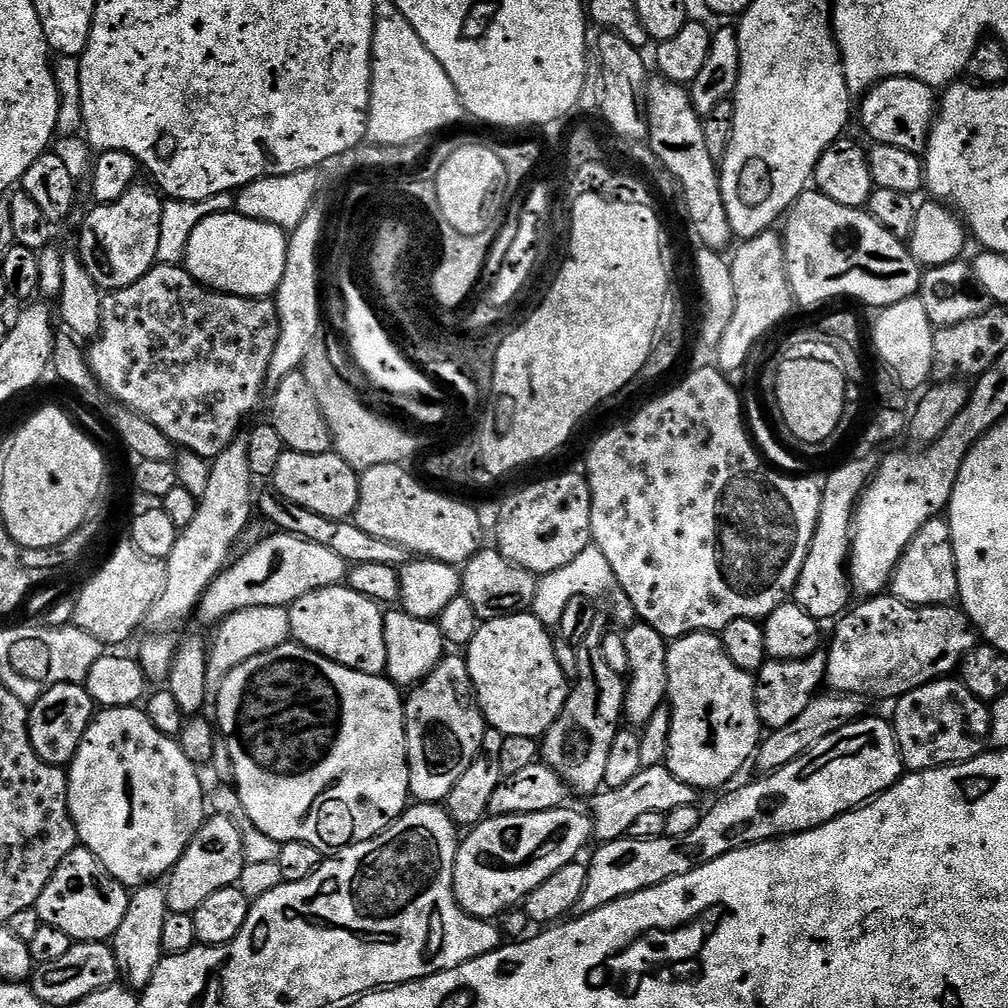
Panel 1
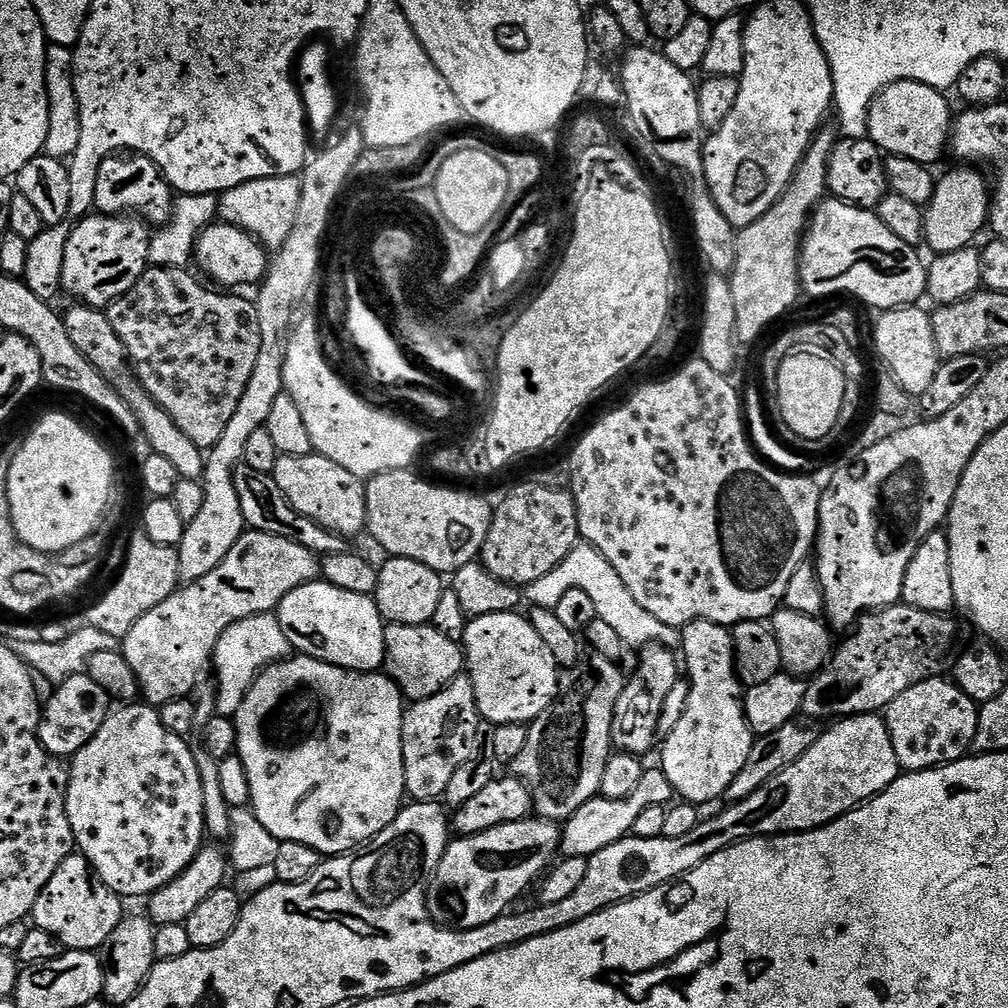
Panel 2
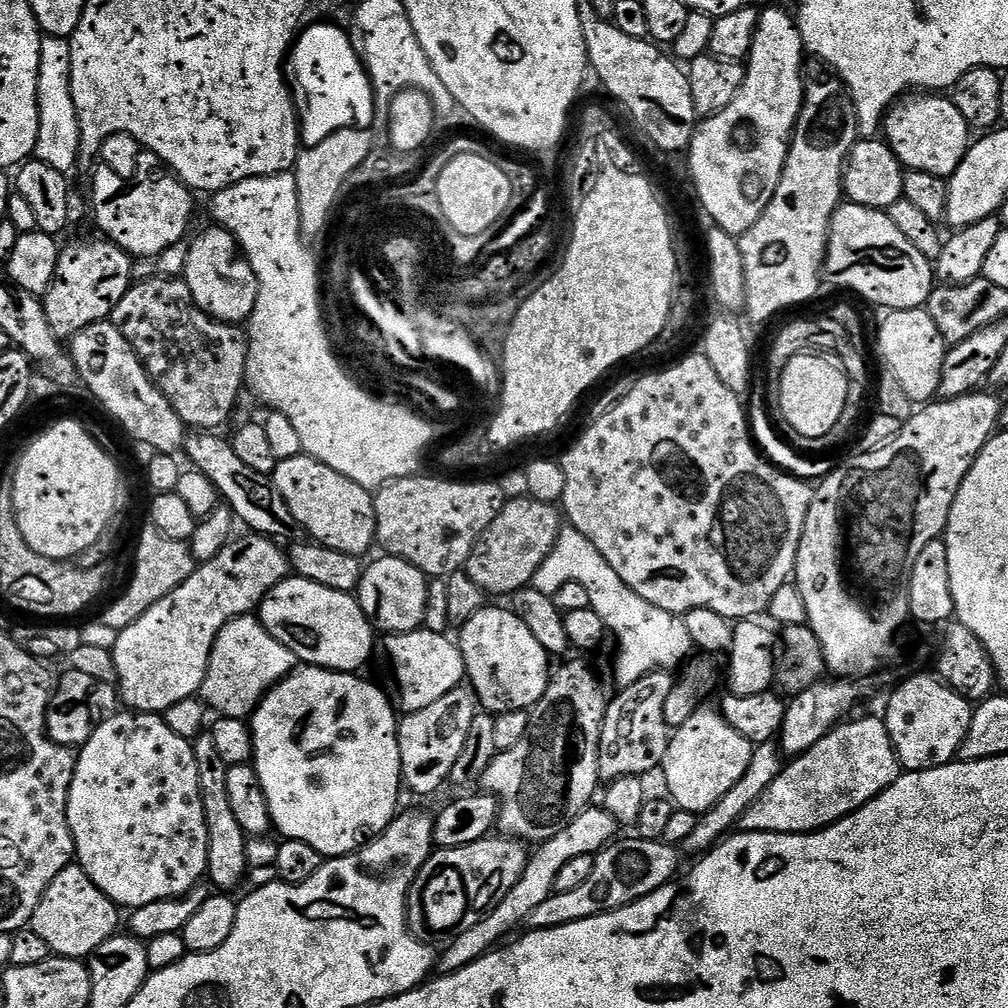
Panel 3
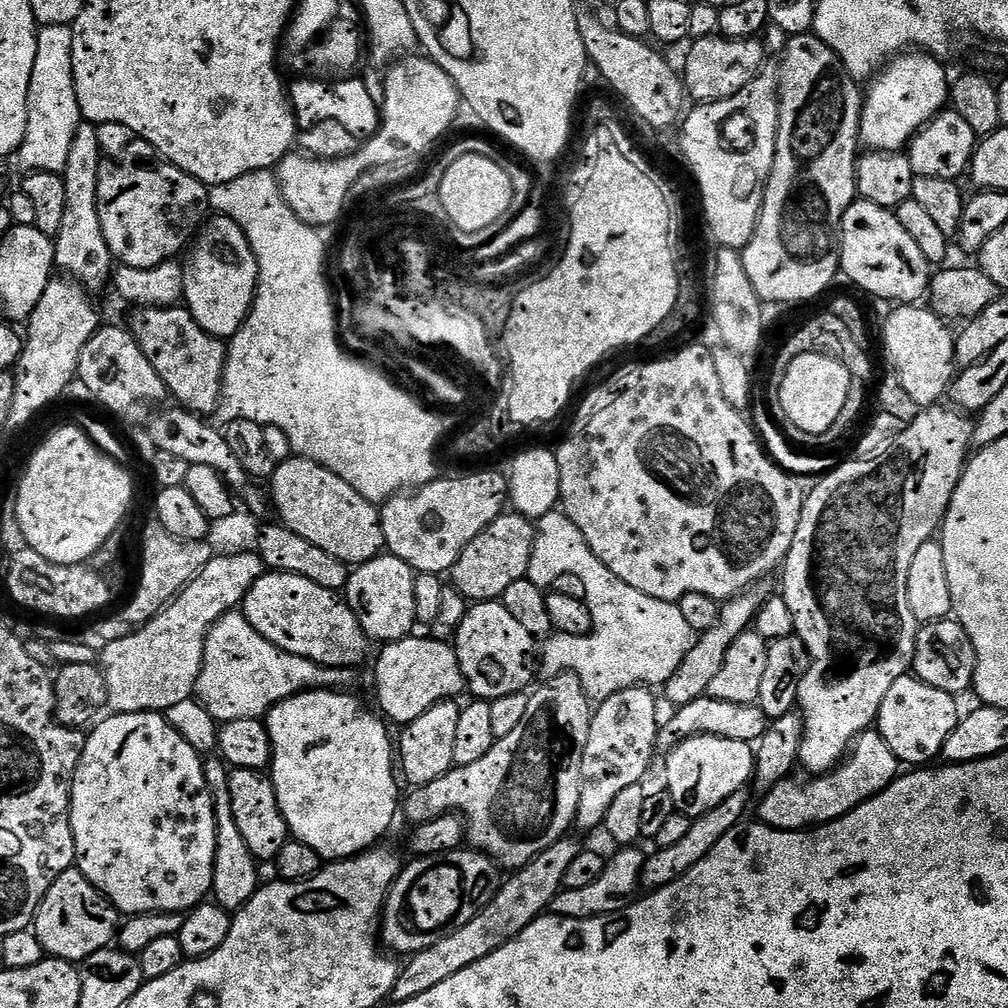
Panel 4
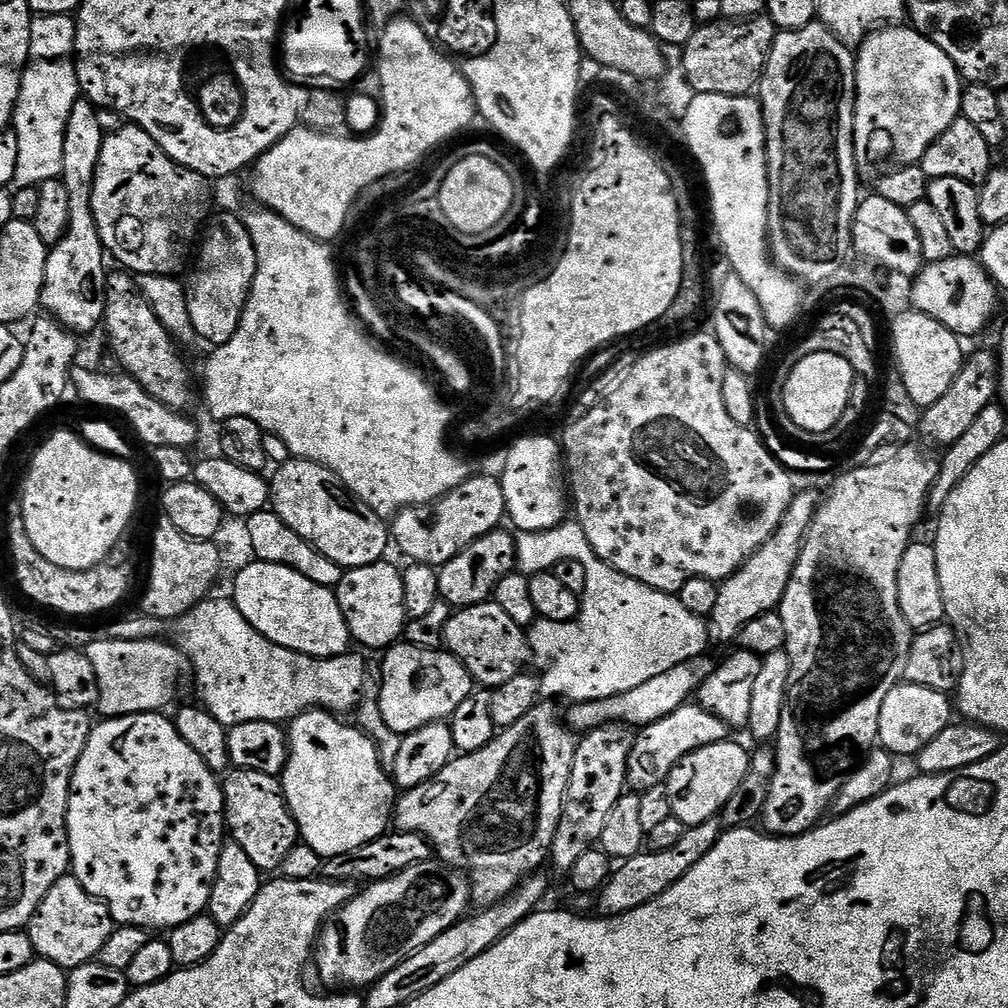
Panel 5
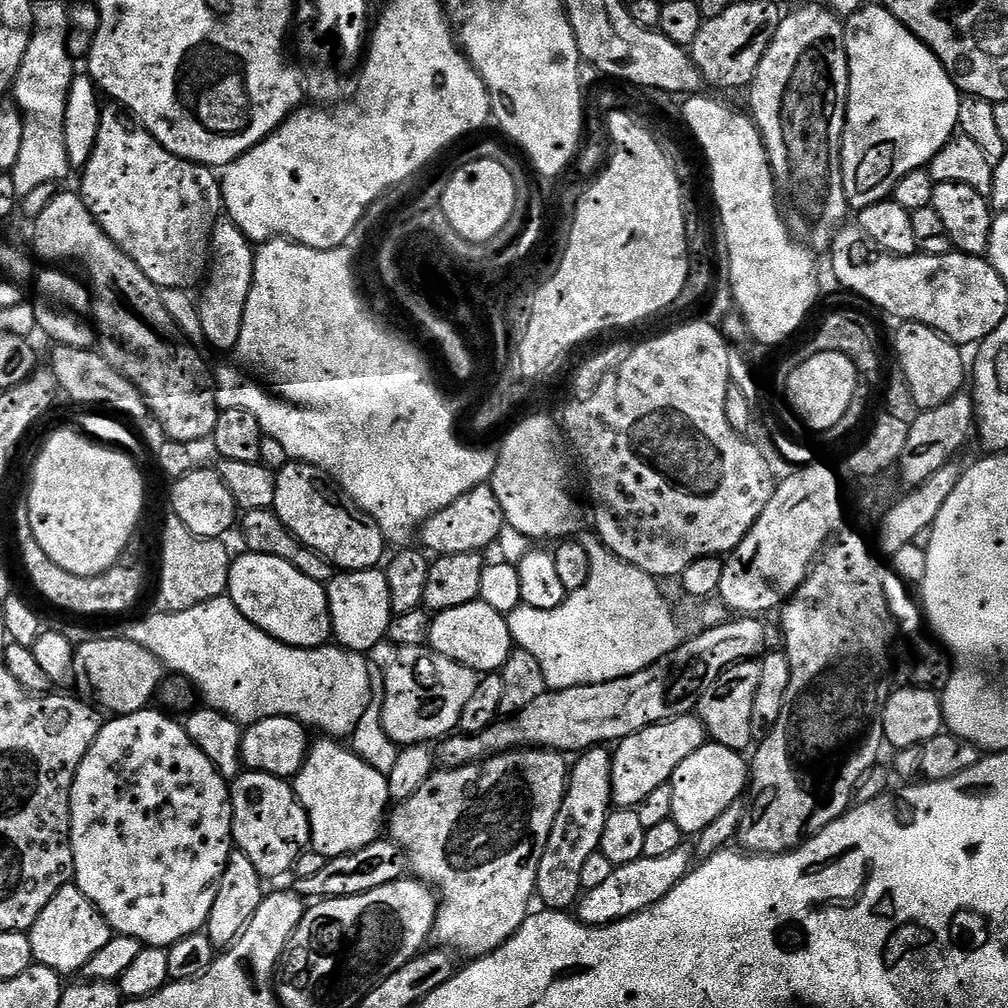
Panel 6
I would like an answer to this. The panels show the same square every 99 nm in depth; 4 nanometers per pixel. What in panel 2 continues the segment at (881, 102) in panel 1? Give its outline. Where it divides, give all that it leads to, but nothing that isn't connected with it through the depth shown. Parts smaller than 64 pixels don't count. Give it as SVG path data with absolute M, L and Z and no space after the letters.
M894 82L874 98L868 108L867 139L875 142L888 156L914 158L914 162L936 166L950 148L954 111L943 91L922 82Z

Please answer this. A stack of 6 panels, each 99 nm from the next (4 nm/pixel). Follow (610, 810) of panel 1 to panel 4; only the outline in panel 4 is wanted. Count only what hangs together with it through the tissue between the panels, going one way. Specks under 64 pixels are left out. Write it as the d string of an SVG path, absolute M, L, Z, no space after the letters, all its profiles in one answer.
M565 838L554 842L554 846L542 850L542 854L535 856L524 868L515 869L509 875L512 877L509 880L507 877L501 883L496 897L474 919L466 922L466 926L454 930L454 934L442 938L434 946L415 953L409 959L412 961L401 967L398 982L394 982L391 999L399 1005L410 998L418 998L418 994L426 994L426 990L434 990L438 982L446 982L446 978L454 978L458 970L466 970L466 966L494 954L494 950L506 946L506 942L522 934L526 926L530 926L551 909L552 899L564 887L566 870L570 862L578 858L581 850L581 845L576 845L572 838Z

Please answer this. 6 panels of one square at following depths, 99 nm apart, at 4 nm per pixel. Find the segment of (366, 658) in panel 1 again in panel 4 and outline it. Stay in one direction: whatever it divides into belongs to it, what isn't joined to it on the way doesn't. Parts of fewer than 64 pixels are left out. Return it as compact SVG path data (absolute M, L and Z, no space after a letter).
M265 571L248 591L242 611L250 626L274 646L326 668L355 669L370 647L358 618L337 593L289 572Z

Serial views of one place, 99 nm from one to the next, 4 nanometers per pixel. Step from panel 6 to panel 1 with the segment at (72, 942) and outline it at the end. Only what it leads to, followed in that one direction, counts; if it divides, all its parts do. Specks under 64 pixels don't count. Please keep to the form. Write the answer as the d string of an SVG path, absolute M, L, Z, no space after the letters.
M78 846L62 858L62 866L46 882L35 909L41 924L62 930L73 942L108 942L122 926L122 918L126 918L129 899L129 889L104 869L89 848Z

